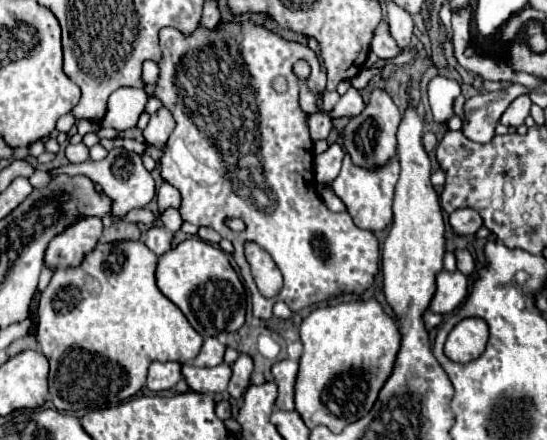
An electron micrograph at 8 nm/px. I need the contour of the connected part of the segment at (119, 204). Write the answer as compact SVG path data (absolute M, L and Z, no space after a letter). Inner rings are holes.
M115 148L107 154L107 158L99 160L99 162L83 162L83 164L65 164L65 166L59 166L59 168L53 168L51 174L67 174L67 176L87 176L91 180L95 180L103 190L105 194L111 198L111 218L115 222L121 222L125 220L125 216L135 210L135 208L145 208L153 196L155 196L155 182L153 182L153 176L145 170L143 162L141 162L141 156L135 154L135 152L127 152L123 148Z

